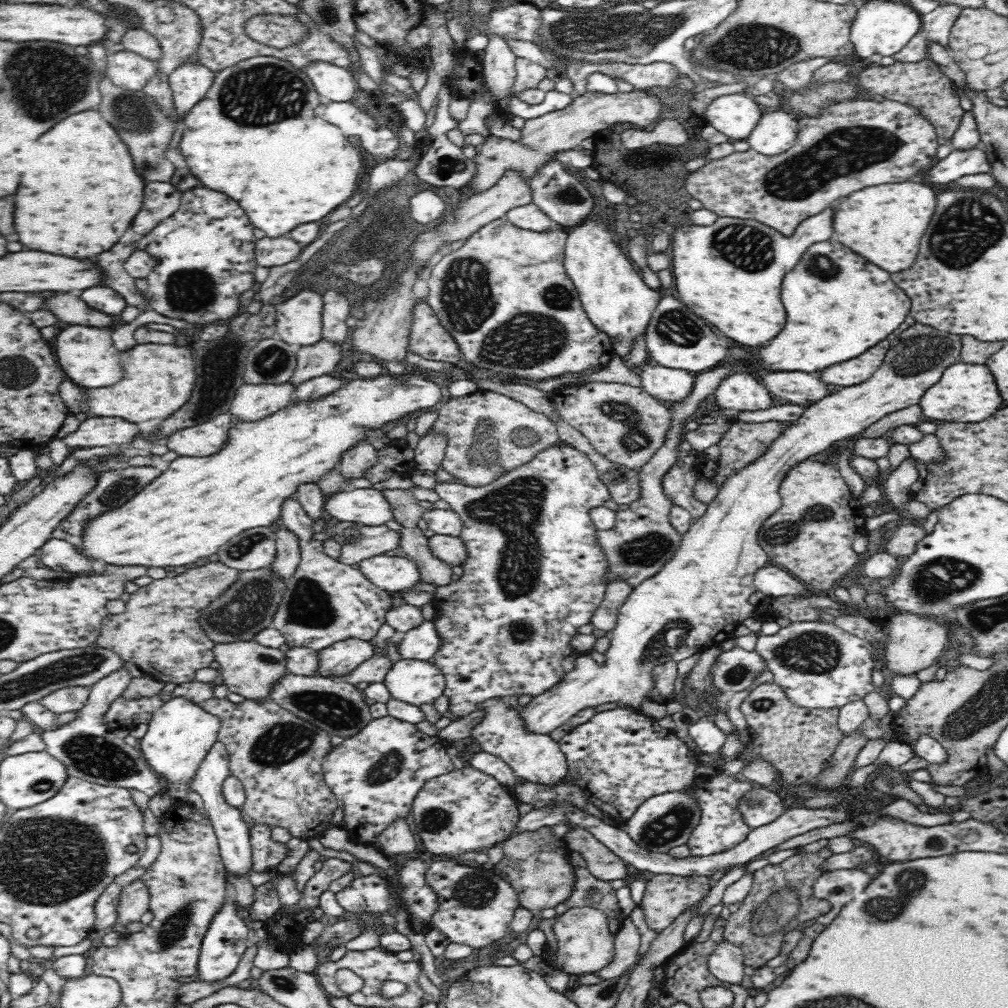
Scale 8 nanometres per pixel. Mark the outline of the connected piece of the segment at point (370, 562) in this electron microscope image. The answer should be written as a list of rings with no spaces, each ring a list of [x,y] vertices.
[[[398,555],[366,558],[359,562],[359,569],[372,584],[388,592],[408,590],[421,580],[416,563]]]

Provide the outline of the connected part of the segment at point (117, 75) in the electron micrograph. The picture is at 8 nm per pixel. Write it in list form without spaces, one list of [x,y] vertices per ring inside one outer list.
[[[128,50],[107,55],[107,77],[124,90],[143,90],[157,70],[156,61]]]

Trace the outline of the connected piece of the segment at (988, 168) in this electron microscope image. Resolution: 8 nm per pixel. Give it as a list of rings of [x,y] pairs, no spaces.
[[[982,149],[970,150],[970,152],[953,151],[952,154],[944,158],[944,160],[936,162],[936,164],[934,164],[934,168],[932,168],[932,170],[928,170],[928,172],[926,172],[926,176],[922,176],[921,181],[916,182],[930,184],[939,188],[953,183],[961,176],[968,176],[972,174],[991,174],[992,177],[994,177],[994,174],[992,174],[992,166],[988,163],[985,152]]]

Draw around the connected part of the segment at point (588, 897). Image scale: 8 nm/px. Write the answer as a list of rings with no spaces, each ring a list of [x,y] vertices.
[[[570,852],[569,859],[572,860],[575,873],[574,890],[568,900],[555,906],[555,917],[564,914],[571,908],[592,907],[606,914],[609,918],[610,935],[615,935],[626,920],[626,916],[618,907],[616,889],[612,887],[610,881],[603,881],[595,877],[587,869],[580,853]]]

